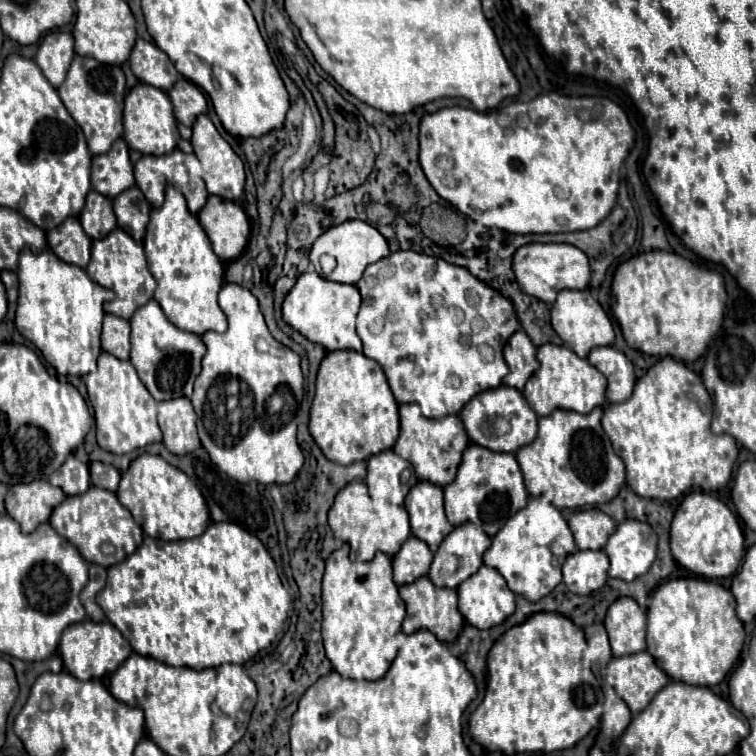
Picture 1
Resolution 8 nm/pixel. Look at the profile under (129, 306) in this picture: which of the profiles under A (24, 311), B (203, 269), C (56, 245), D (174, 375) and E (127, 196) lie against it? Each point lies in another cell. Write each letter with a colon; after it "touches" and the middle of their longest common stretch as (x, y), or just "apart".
A: touches (103, 288)
B: touches (149, 270)
C: touches (90, 254)
D: touches (140, 306)
E: touches (129, 235)

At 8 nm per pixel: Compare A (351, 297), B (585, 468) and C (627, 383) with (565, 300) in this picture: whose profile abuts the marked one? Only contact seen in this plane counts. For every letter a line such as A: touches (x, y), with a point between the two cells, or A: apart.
A: apart
B: apart
C: touches (598, 346)

